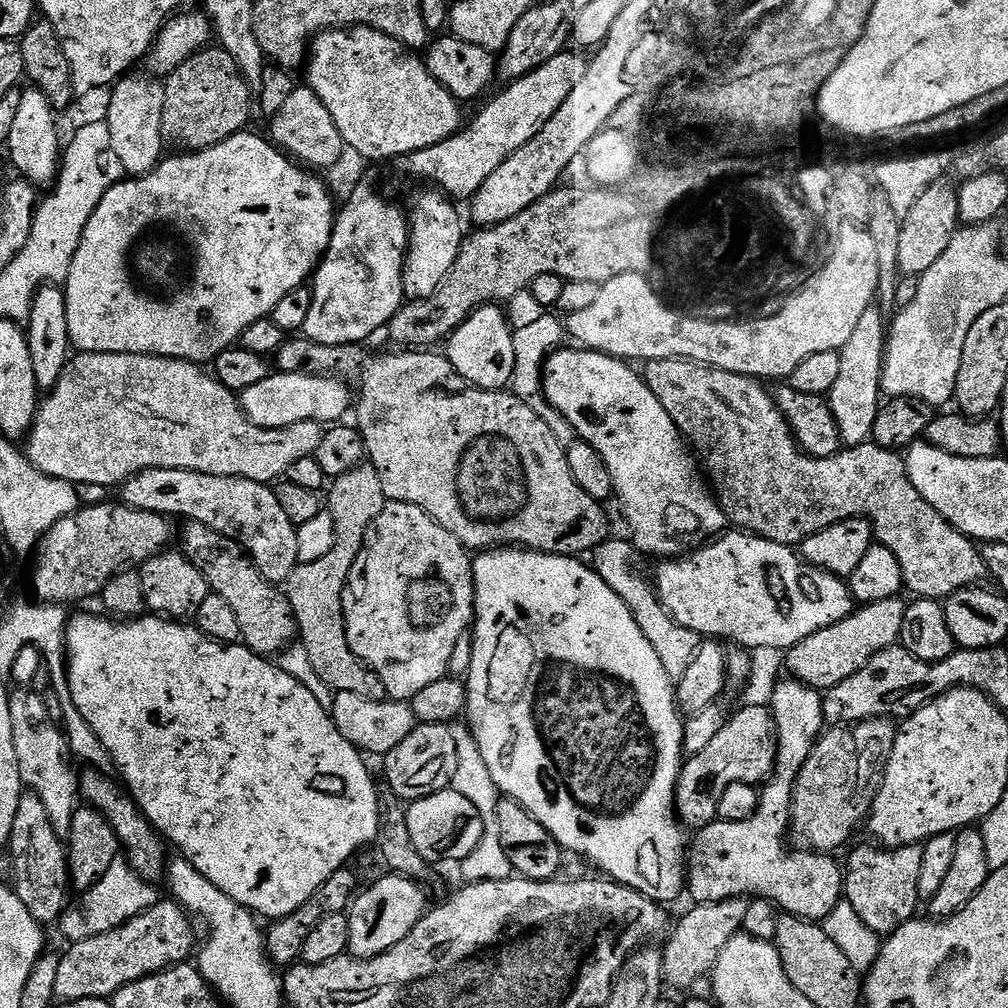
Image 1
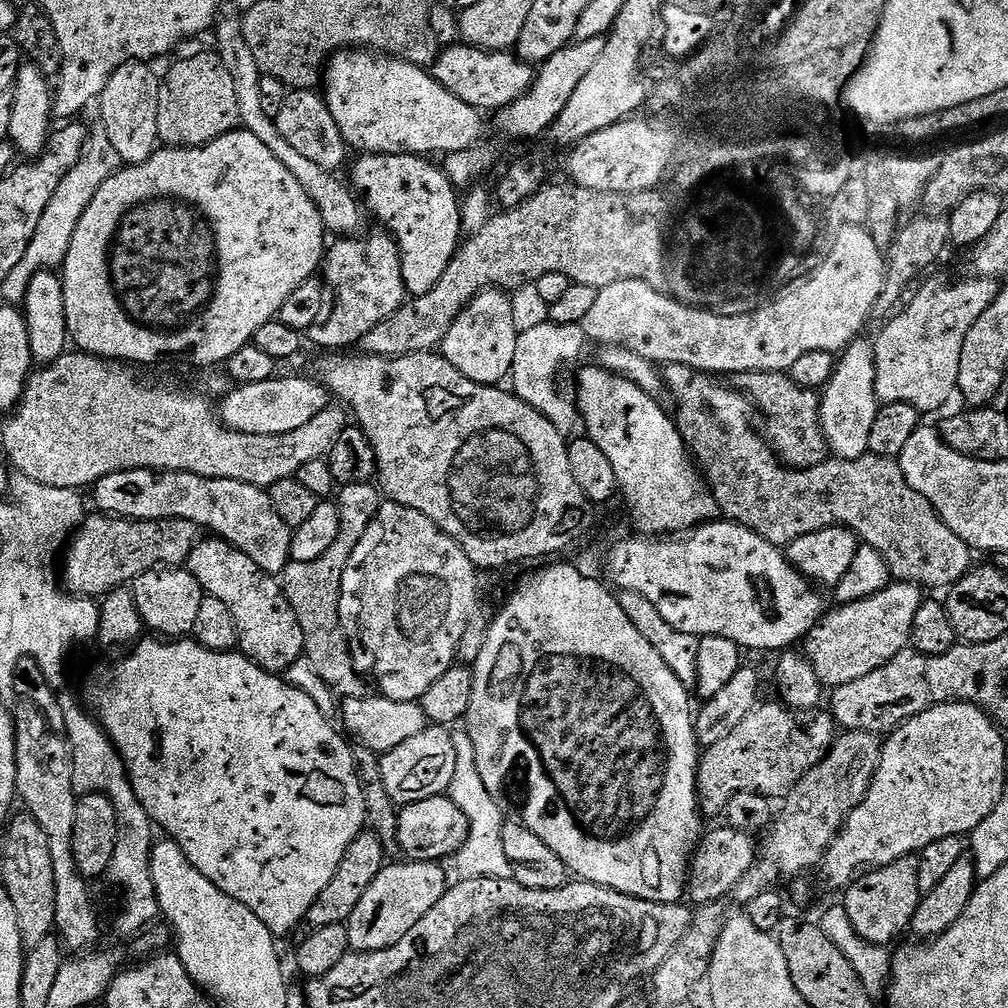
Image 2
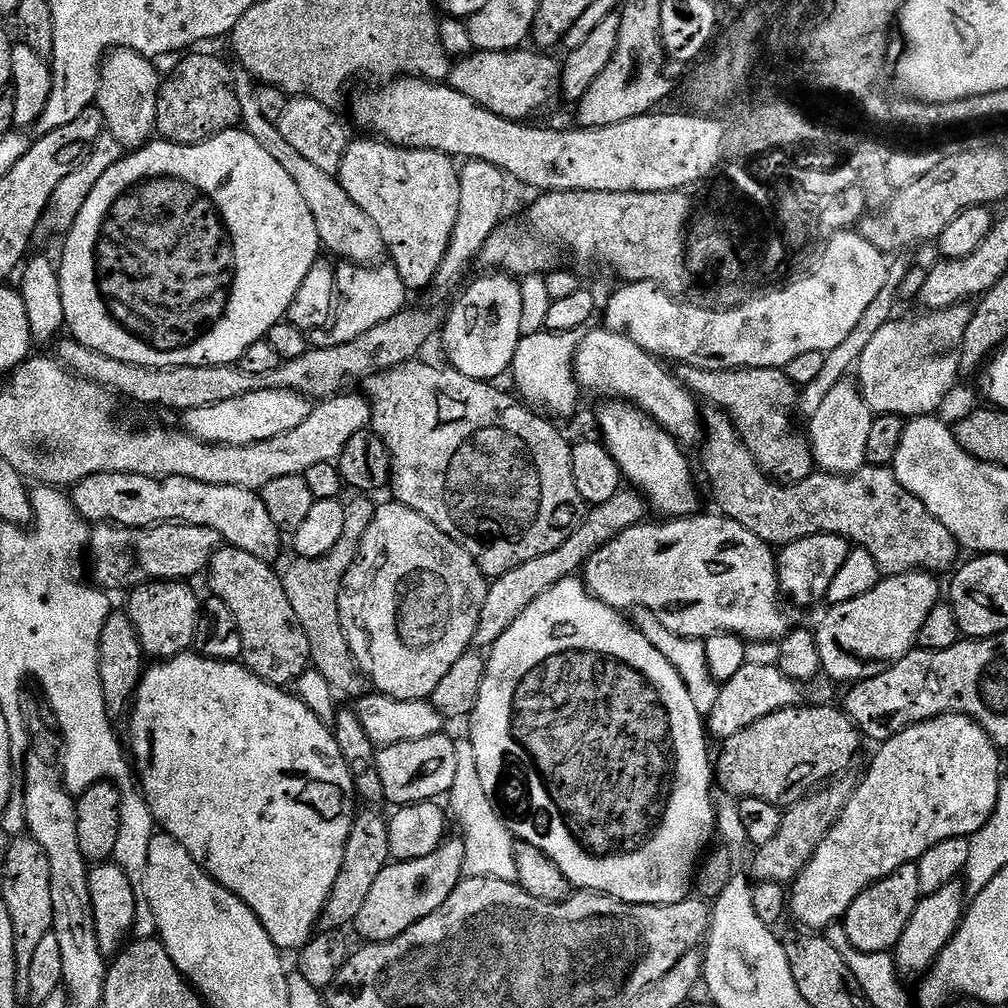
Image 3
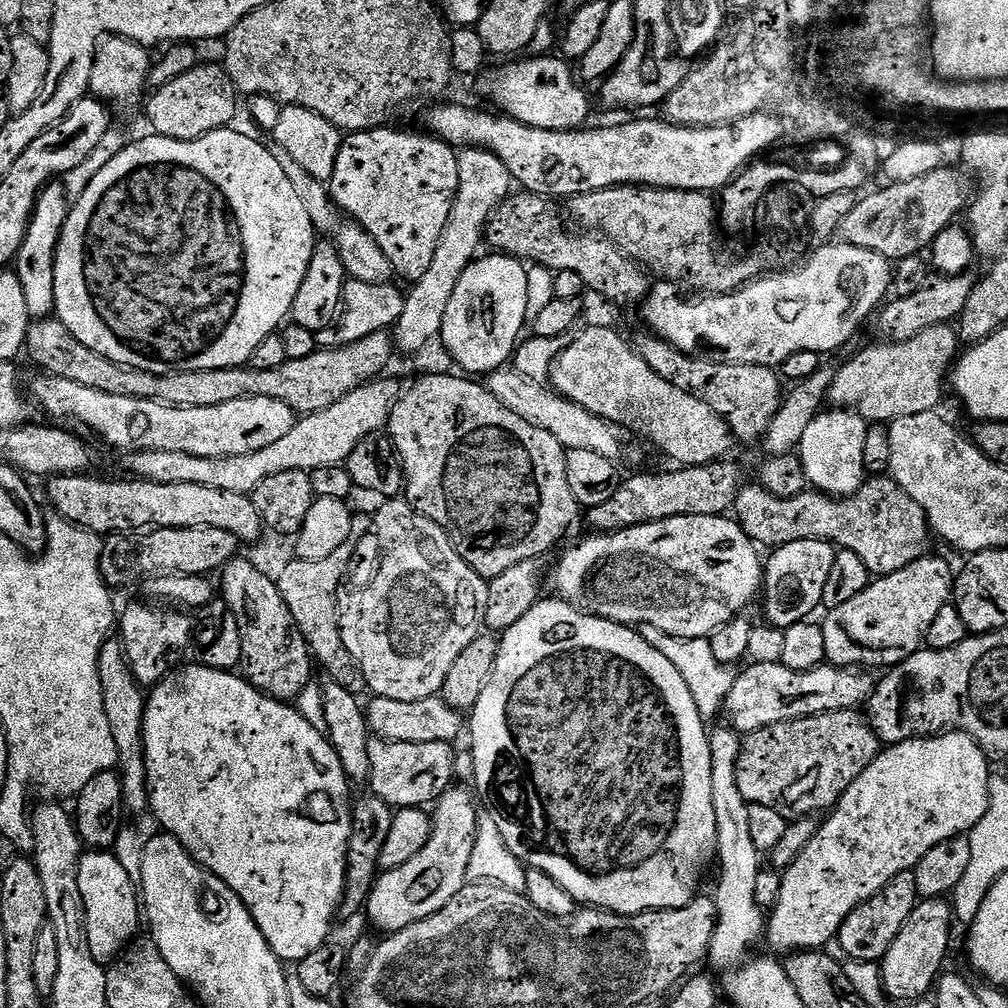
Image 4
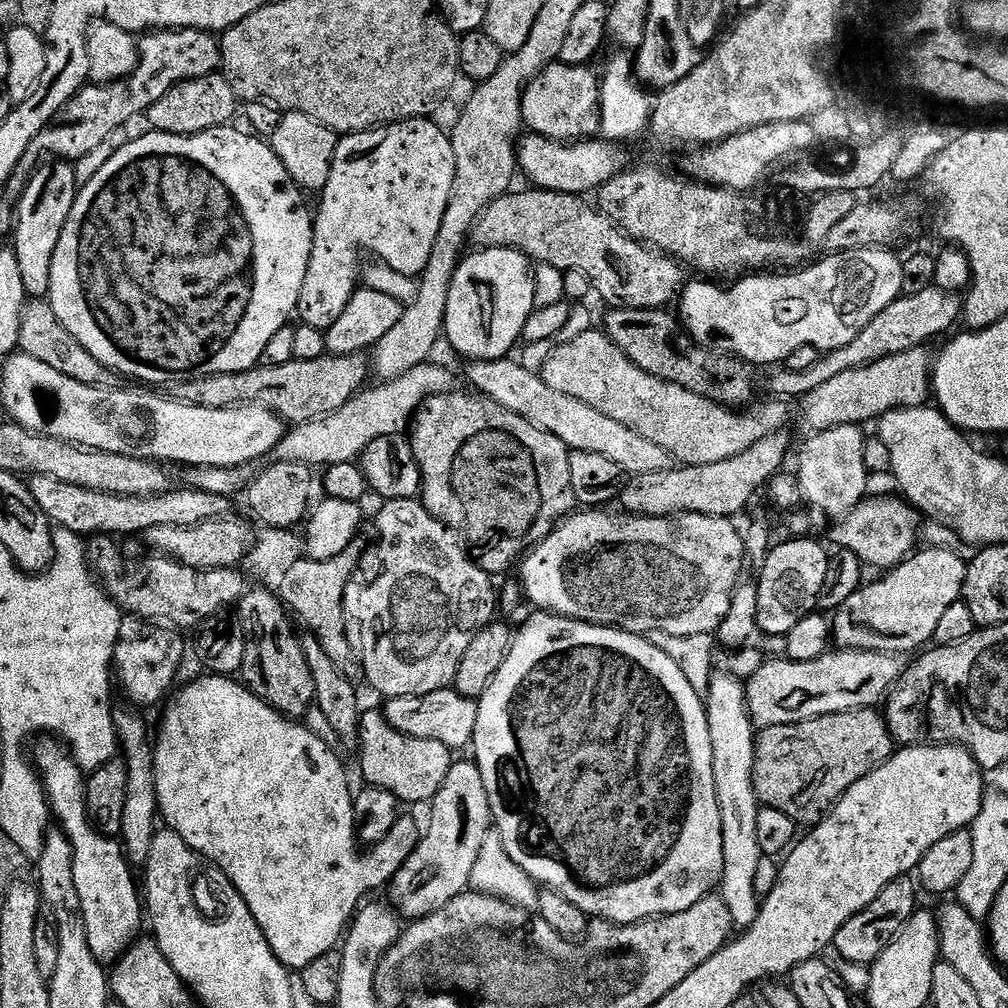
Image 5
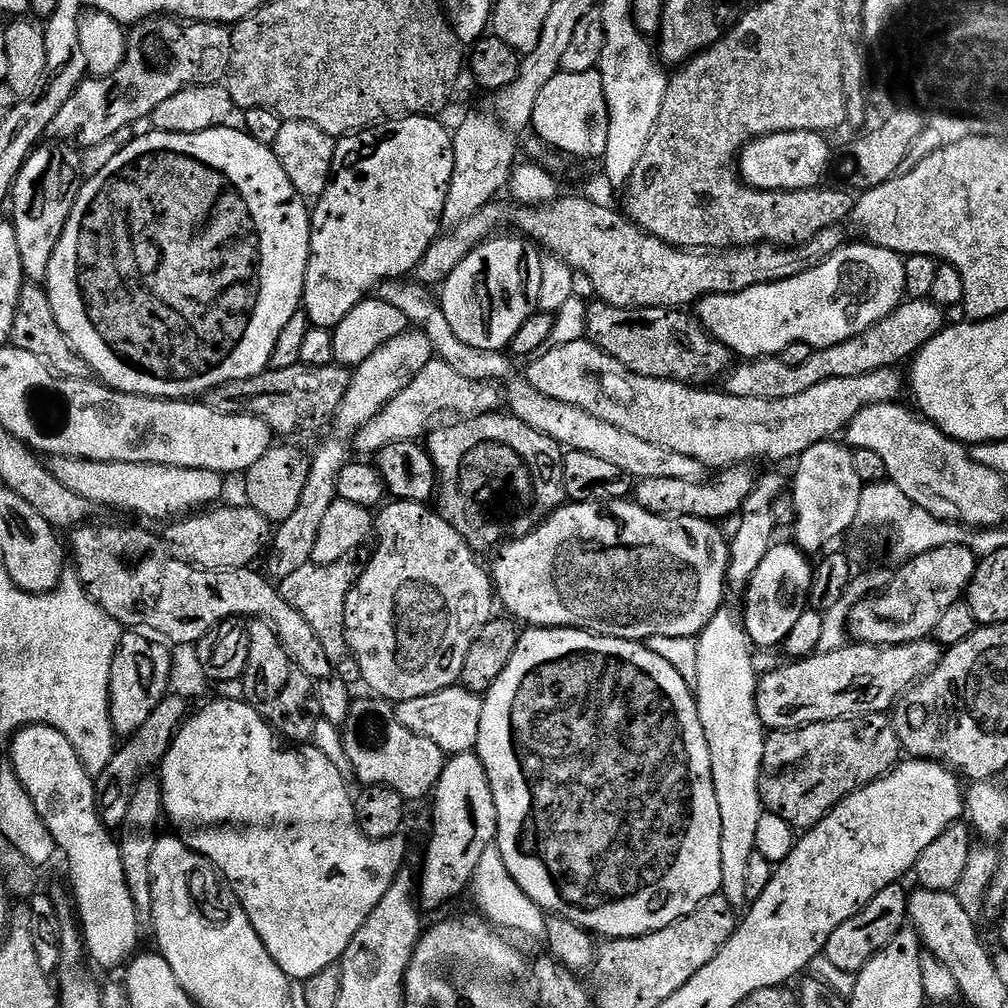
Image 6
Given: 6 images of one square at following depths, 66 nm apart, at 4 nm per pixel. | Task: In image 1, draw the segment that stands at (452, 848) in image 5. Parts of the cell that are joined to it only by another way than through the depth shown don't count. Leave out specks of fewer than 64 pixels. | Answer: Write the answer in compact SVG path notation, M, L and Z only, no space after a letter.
M384 874L381 880L374 881L365 892L363 889L353 899L346 913L350 926L348 952L358 960L369 960L398 946L398 942L402 942L402 938L406 938L406 934L418 926L429 907L428 896L420 888L423 887L417 881L395 874Z

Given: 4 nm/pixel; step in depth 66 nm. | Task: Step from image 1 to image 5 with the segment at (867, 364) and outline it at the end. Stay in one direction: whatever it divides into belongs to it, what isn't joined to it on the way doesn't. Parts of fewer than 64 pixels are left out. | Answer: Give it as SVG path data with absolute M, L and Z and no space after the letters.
M859 425L832 427L828 431L809 435L798 458L796 475L805 503L830 517L841 520L849 516L867 497L870 474L866 470L864 441L866 434Z

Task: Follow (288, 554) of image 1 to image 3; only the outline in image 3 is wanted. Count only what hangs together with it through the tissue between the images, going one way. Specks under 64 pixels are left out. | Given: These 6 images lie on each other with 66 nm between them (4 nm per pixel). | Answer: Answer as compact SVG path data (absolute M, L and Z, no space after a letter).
M125 472L94 474L71 485L72 505L82 518L97 524L119 524L122 528L152 528L155 524L193 524L218 530L225 545L246 550L259 560L275 561L282 533L270 519L259 491L238 486L218 486L177 476L143 476Z

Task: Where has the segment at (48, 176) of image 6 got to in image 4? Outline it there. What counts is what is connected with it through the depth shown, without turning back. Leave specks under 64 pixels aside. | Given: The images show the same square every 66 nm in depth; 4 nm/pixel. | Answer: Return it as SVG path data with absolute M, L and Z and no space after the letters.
M53 182L45 186L38 194L32 211L32 221L26 230L26 238L18 250L14 261L14 271L18 282L22 282L22 294L26 294L26 310L29 317L48 318L56 311L54 298L54 266L56 265L56 247L60 241L60 232L68 217L70 201L63 183Z

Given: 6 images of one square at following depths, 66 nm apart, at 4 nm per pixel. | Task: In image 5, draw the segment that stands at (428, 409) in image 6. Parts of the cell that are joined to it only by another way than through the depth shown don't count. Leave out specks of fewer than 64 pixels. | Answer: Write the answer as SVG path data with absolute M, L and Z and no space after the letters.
M435 362L414 366L414 370L408 370L406 374L402 374L402 378L380 382L375 386L377 388L368 386L357 392L350 402L346 402L346 406L342 406L334 414L289 427L278 442L275 459L309 466L359 461L366 446L370 446L378 438L407 433L417 410L429 396L450 392L454 388L451 374Z

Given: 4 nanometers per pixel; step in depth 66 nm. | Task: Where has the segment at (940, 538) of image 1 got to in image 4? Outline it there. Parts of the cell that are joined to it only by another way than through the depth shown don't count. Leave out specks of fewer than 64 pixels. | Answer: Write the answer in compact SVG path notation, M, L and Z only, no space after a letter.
M884 474L865 479L864 484L856 493L843 498L833 498L817 490L805 490L794 498L778 498L770 494L770 490L763 488L759 482L745 483L736 495L734 519L737 524L742 525L744 533L753 542L760 546L765 544L768 550L781 548L783 544L790 542L826 540L837 549L858 554L858 558L866 562L868 573L876 578L894 574L894 570L902 570L902 566L910 566L910 562L921 560L930 552L928 548L930 529L922 506L918 506L918 502L914 502L914 498L906 494L906 490L899 488L895 480Z

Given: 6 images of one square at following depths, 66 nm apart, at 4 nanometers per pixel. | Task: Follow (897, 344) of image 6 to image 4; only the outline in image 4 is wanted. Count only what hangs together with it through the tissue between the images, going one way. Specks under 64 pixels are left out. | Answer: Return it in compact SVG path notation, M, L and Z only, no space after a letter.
M930 274L922 286L910 297L896 296L889 299L875 317L875 320L877 319L876 328L880 331L879 339L884 342L891 341L893 344L901 344L922 334L922 330L927 328L933 328L939 324L951 325L962 314L976 285L976 280L970 277L971 275L968 274L962 276Z

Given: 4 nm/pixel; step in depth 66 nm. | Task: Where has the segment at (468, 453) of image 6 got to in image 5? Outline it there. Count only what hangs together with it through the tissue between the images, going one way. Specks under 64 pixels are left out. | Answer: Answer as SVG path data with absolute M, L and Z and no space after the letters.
M459 390L443 392L437 396L429 396L421 404L410 425L412 453L418 462L420 473L424 475L424 487L422 489L424 509L460 537L467 547L468 555L472 557L477 566L486 573L497 574L496 572L506 571L512 563L513 567L521 557L542 543L556 529L561 520L573 515L577 502L574 486L570 486L570 458L568 457L570 450L561 440L554 438L554 434L546 434L546 430L538 430L538 426L526 422L526 418L518 418L518 414L506 410L506 406L498 406L498 402L489 400L486 396L468 392L459 392Z

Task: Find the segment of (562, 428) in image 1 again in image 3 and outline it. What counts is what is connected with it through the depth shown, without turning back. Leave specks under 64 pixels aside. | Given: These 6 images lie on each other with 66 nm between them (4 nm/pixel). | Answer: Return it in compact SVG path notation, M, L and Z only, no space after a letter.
M540 331L521 336L510 369L510 376L516 379L515 391L525 392L530 399L537 400L541 409L549 408L553 417L574 415L580 404L580 396L582 397L582 389L577 384L576 373L572 369L580 338L580 332Z

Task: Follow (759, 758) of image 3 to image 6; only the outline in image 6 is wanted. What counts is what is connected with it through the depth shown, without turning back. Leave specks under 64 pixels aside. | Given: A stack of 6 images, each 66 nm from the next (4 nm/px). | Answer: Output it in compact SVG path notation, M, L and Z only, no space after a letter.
M871 712L868 716L853 716L846 720L814 722L806 725L804 728L772 730L767 733L764 741L764 757L762 758L762 774L760 775L760 797L767 811L778 814L778 818L786 818L786 822L790 822L792 827L797 830L807 830L813 828L818 822L822 822L822 818L826 818L830 814L830 810L842 803L850 794L854 794L859 788L864 788L867 784L873 784L874 781L887 776L897 764L901 763L901 760L902 749L893 717L883 712Z

